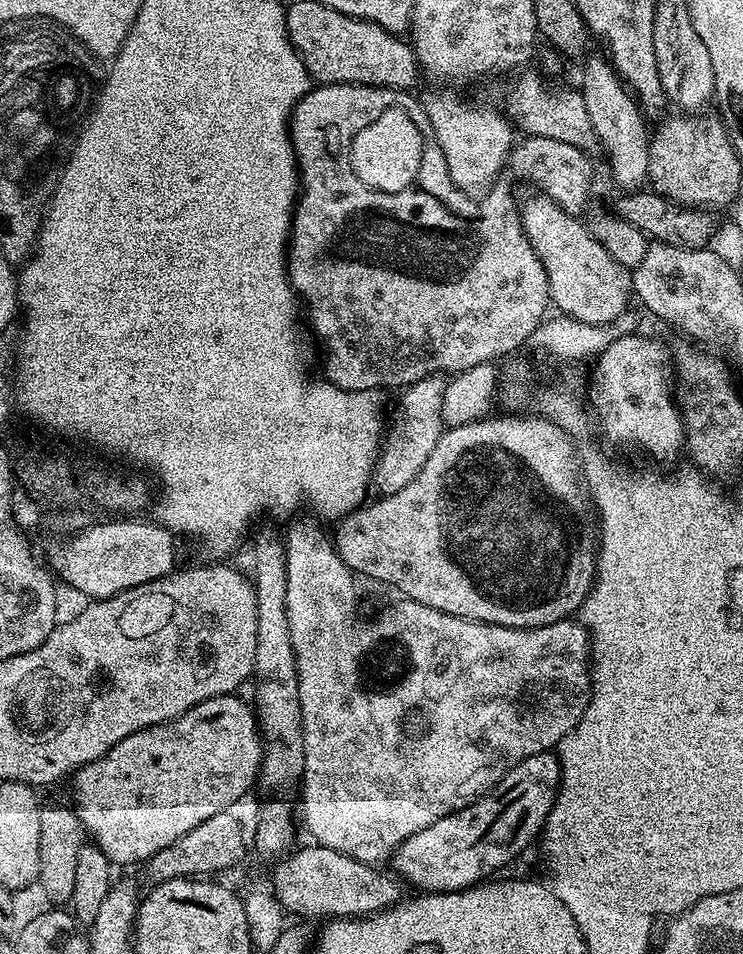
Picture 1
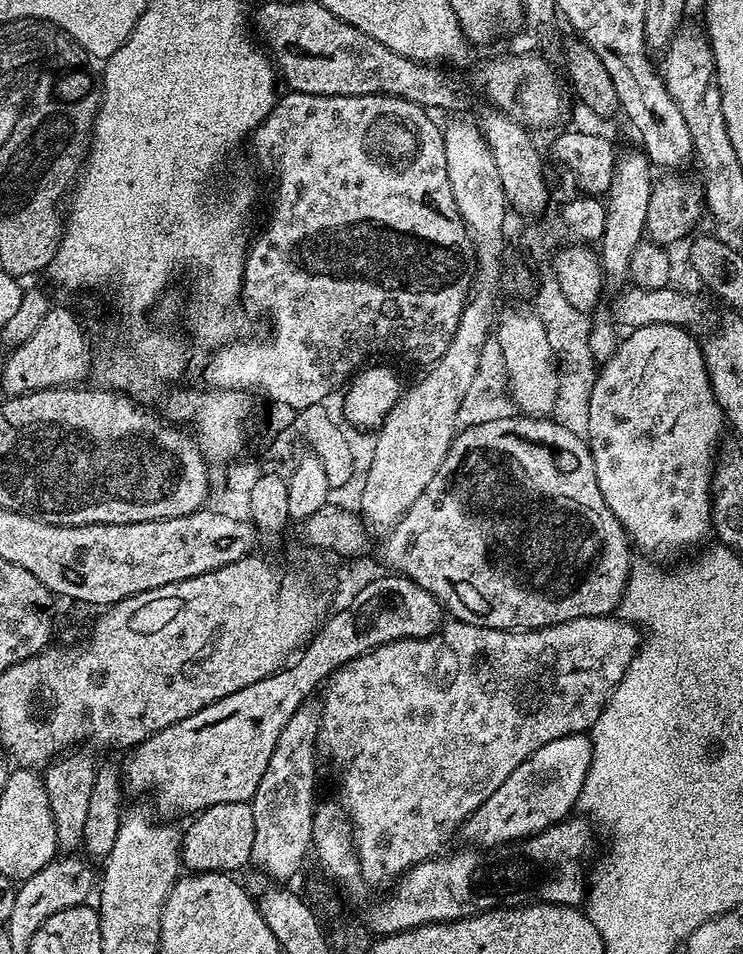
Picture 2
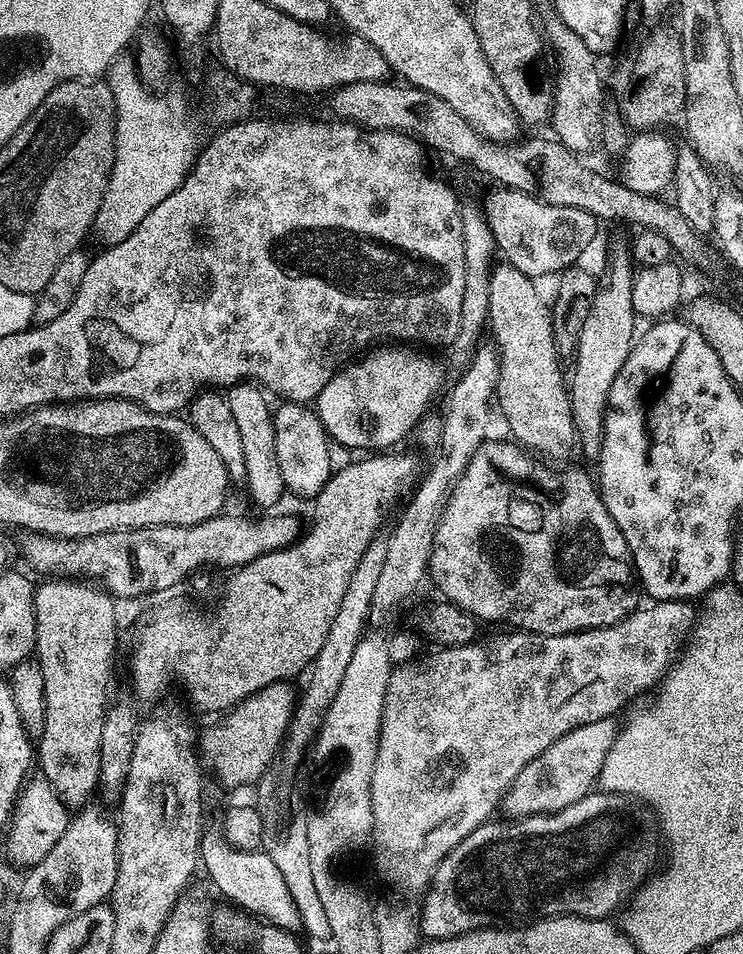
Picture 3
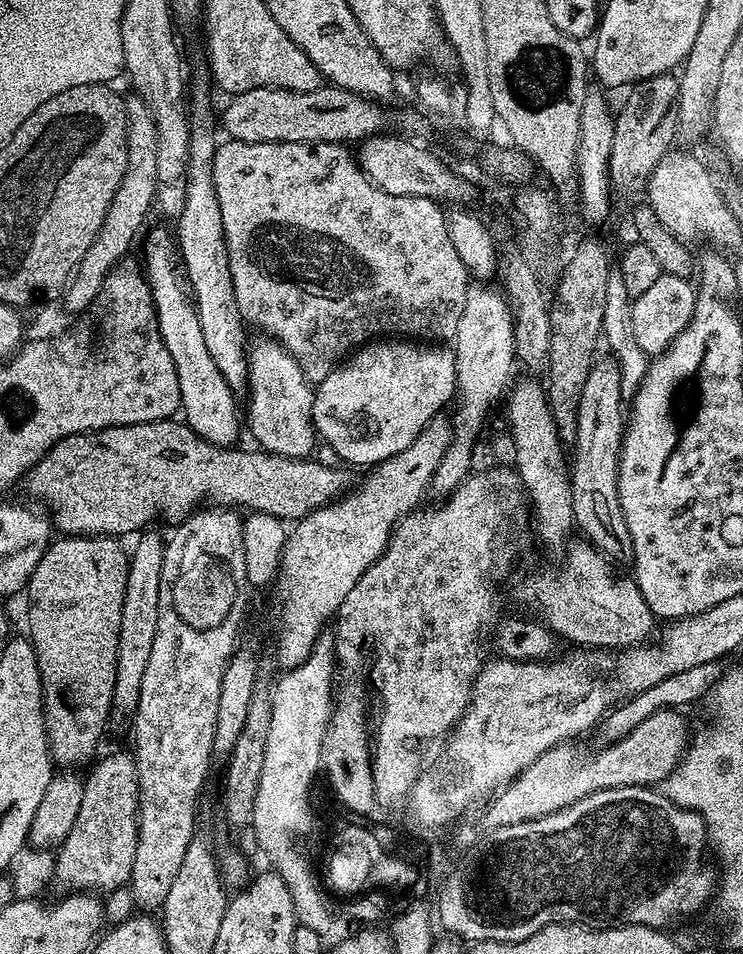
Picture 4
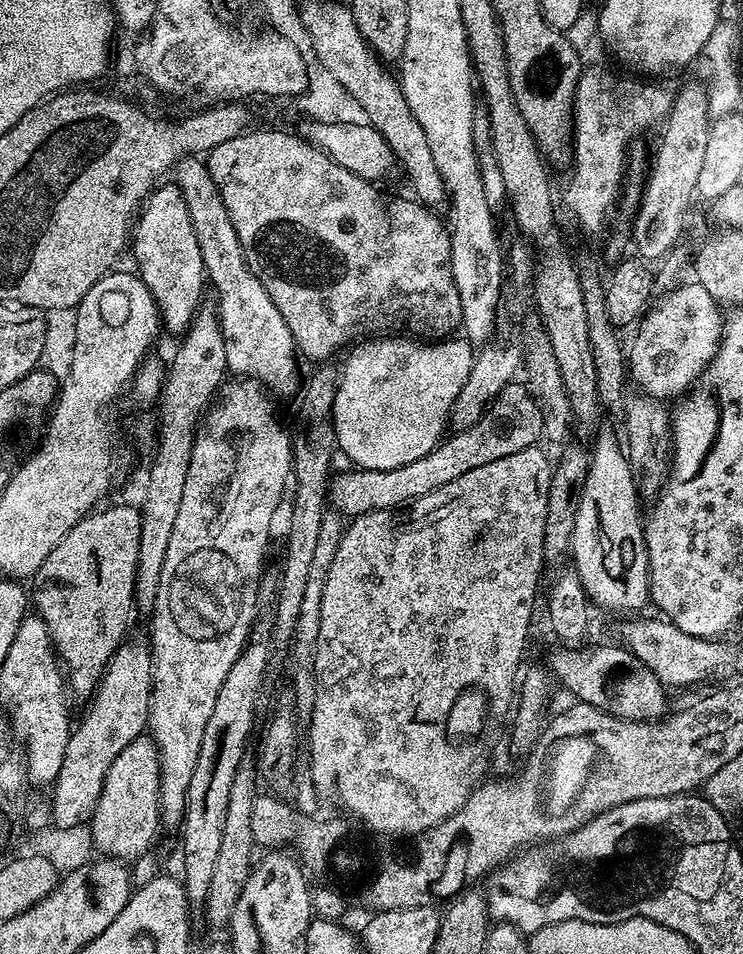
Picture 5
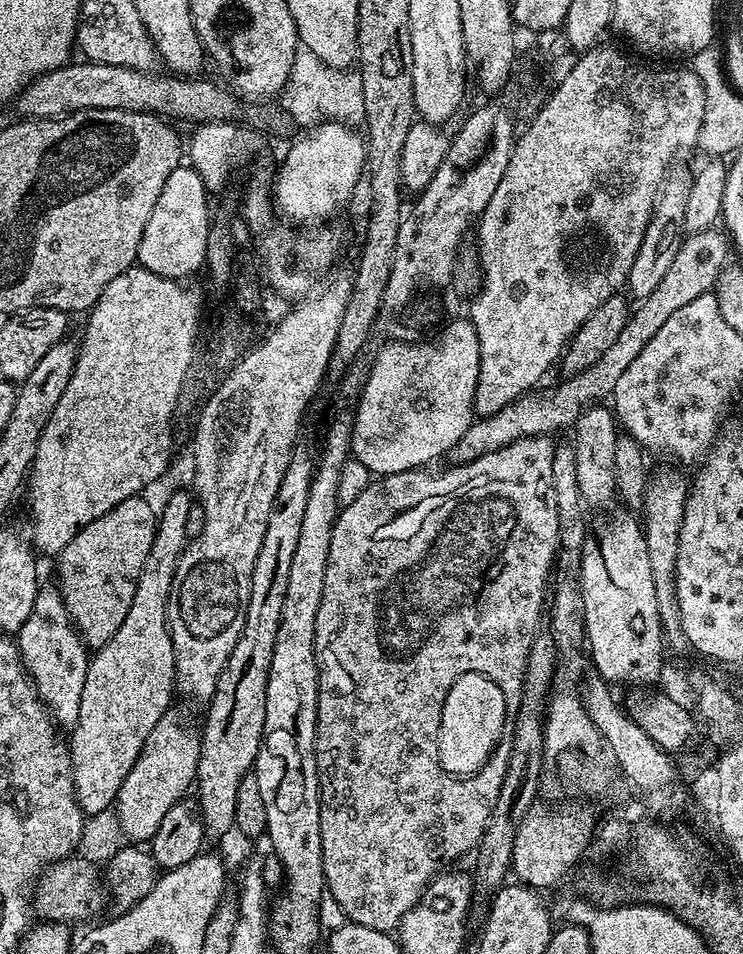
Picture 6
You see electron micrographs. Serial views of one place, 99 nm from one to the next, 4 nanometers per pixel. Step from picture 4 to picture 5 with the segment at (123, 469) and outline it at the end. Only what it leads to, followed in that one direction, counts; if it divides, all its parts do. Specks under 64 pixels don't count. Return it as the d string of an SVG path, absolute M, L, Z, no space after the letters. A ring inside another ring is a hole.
M513 382L492 399L474 426L464 428L461 432L452 432L447 438L441 439L436 448L430 450L430 454L418 458L418 462L410 462L394 470L356 468L335 473L327 486L331 507L348 518L365 516L380 508L399 509L419 496L454 482L454 478L462 478L462 474L470 474L470 470L478 470L478 466L486 466L486 462L498 462L498 458L506 458L533 447L541 439L540 426L540 407L529 394L528 385Z

